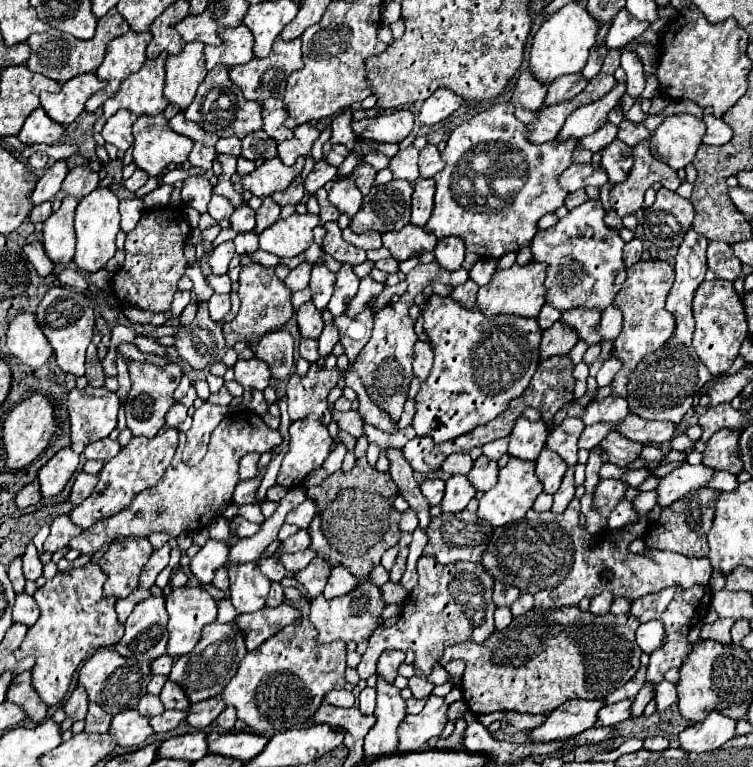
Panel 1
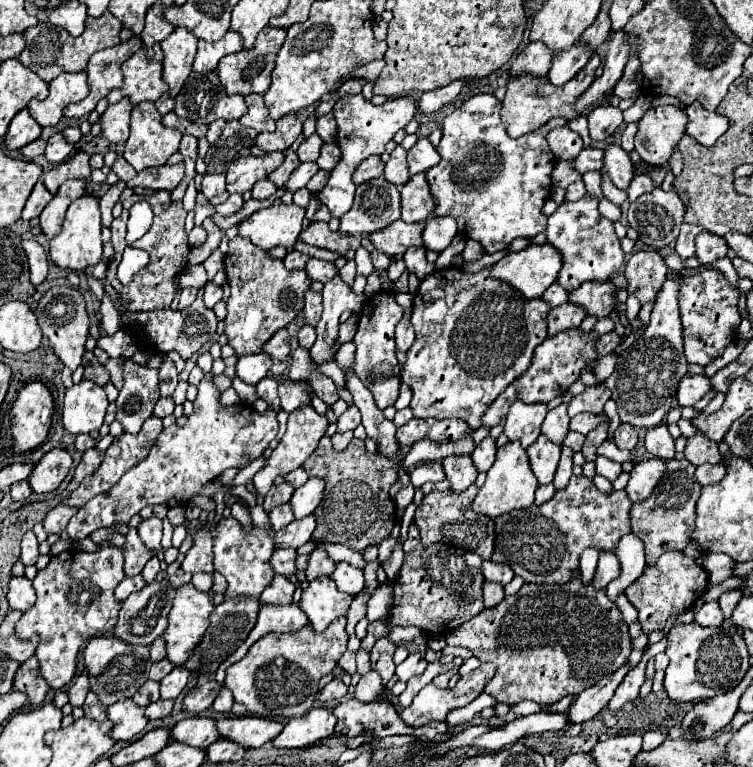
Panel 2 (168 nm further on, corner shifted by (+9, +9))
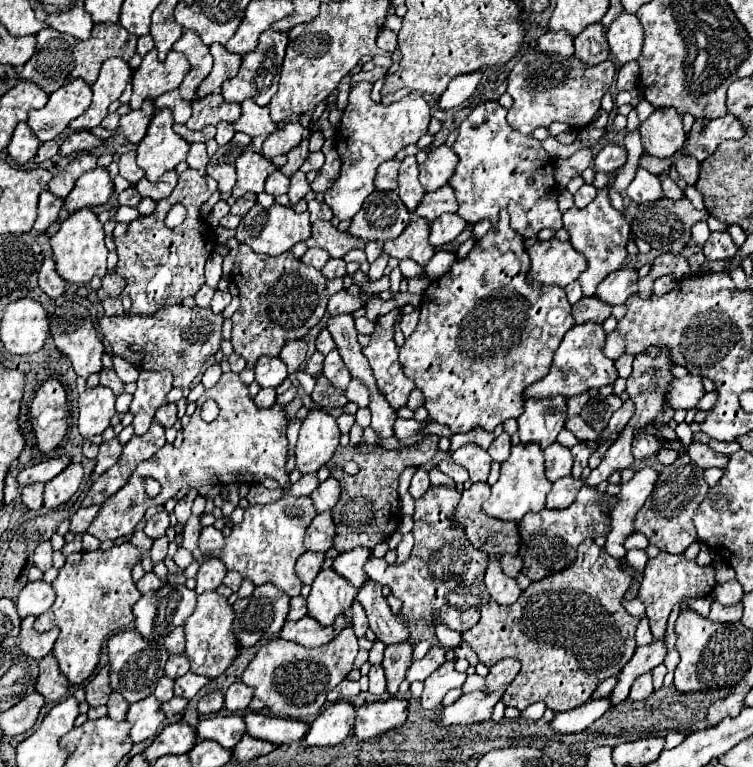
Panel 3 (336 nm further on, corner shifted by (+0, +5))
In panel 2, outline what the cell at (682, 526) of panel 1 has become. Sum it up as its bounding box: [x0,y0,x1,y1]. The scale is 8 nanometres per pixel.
[631,460,701,564]

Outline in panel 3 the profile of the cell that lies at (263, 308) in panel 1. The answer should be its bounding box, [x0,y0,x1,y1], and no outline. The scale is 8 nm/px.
[230,244,342,366]

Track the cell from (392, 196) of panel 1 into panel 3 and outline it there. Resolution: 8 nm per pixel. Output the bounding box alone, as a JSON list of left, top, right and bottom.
[348,192,410,240]

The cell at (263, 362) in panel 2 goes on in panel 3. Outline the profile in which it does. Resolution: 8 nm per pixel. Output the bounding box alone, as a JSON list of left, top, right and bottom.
[254,356,288,388]

